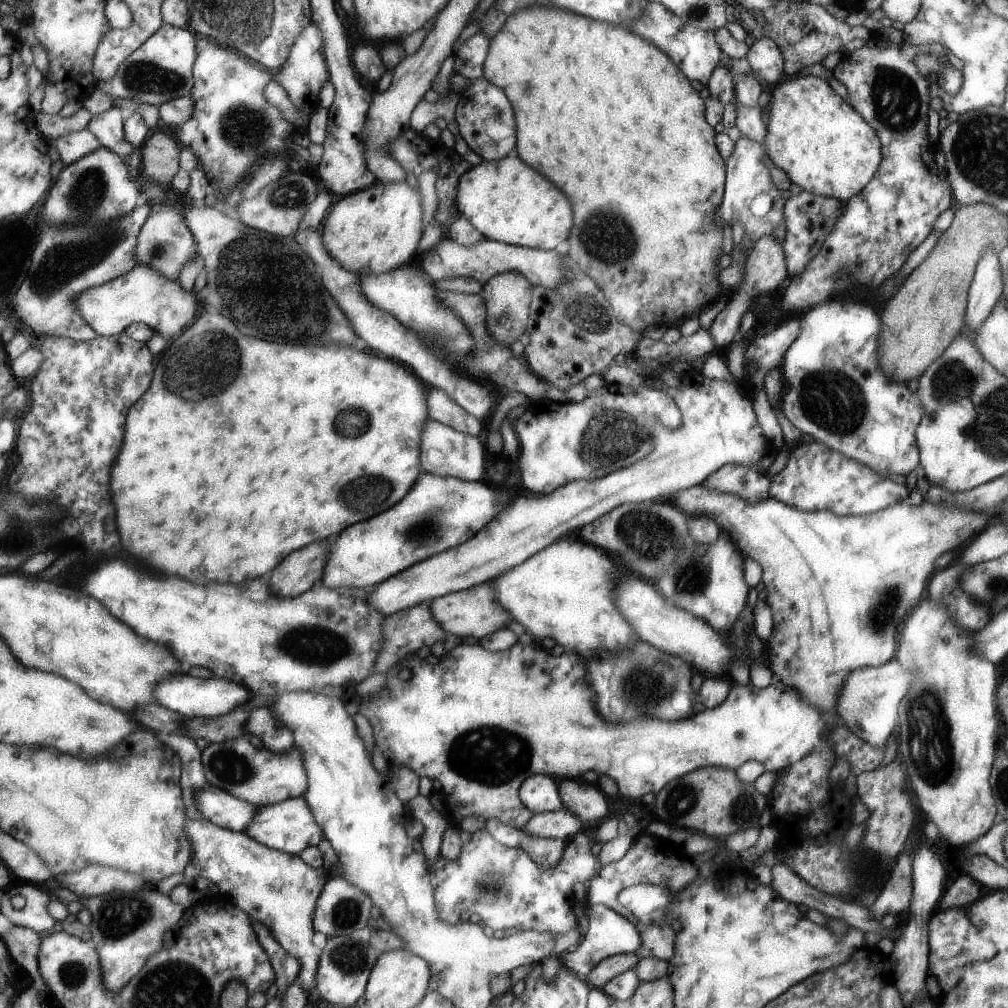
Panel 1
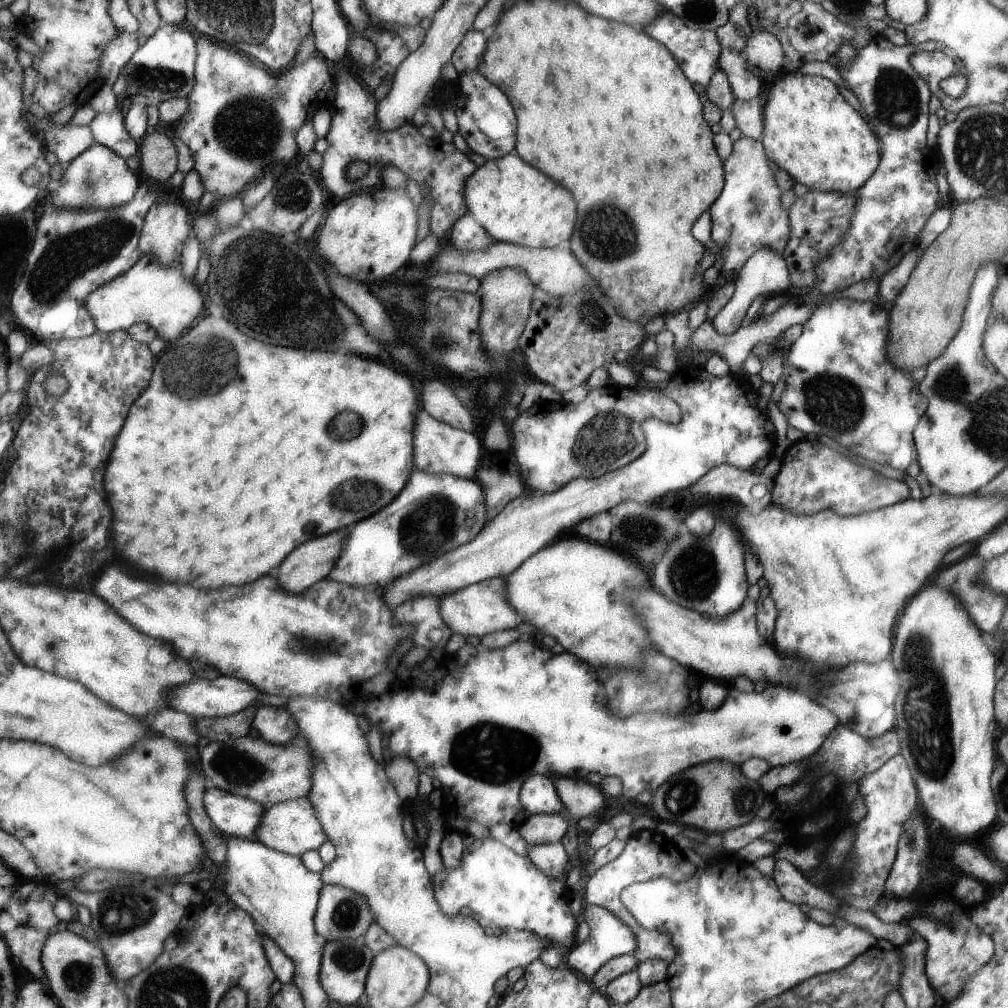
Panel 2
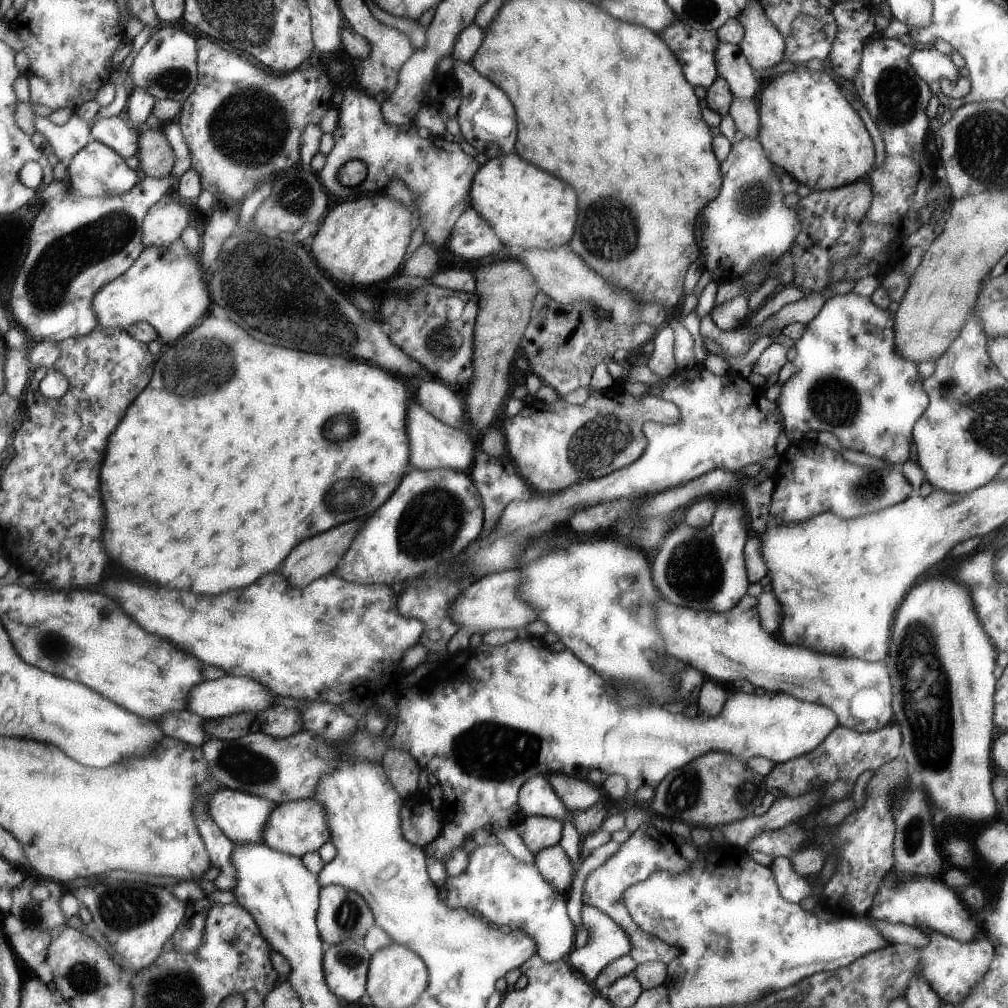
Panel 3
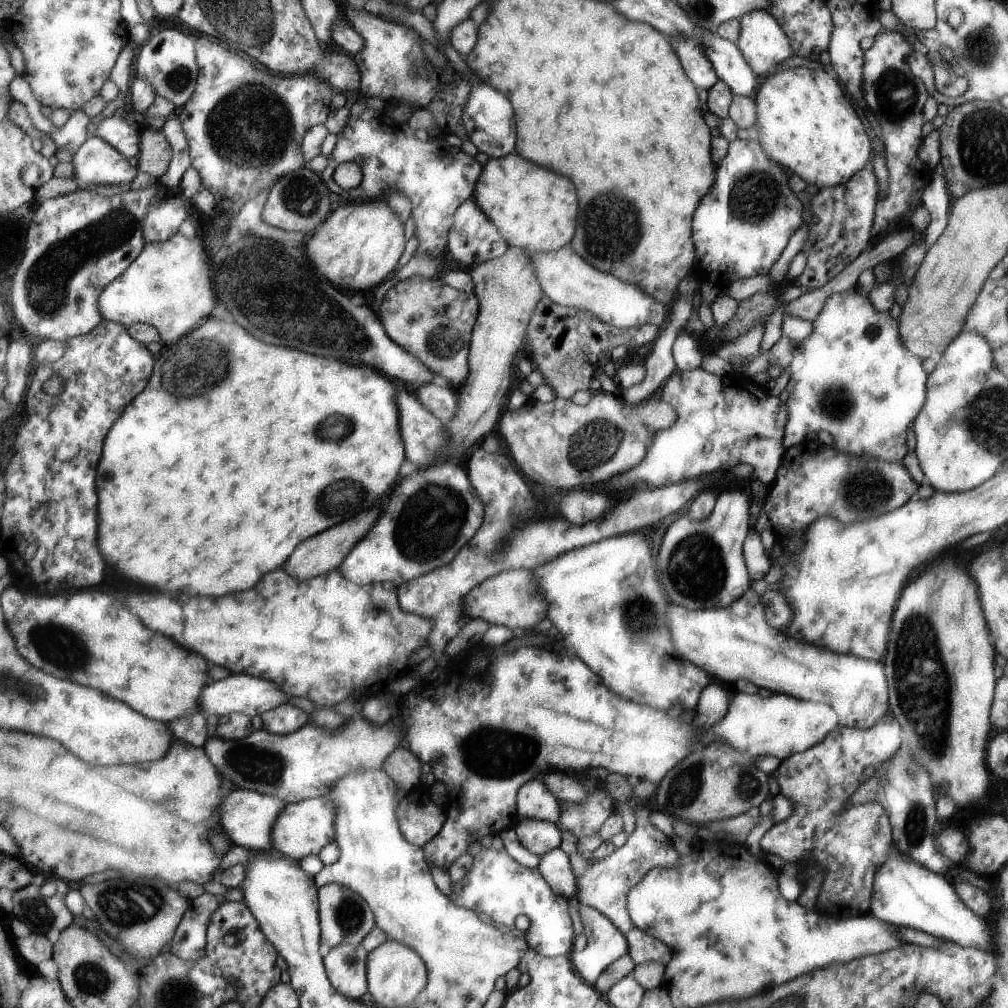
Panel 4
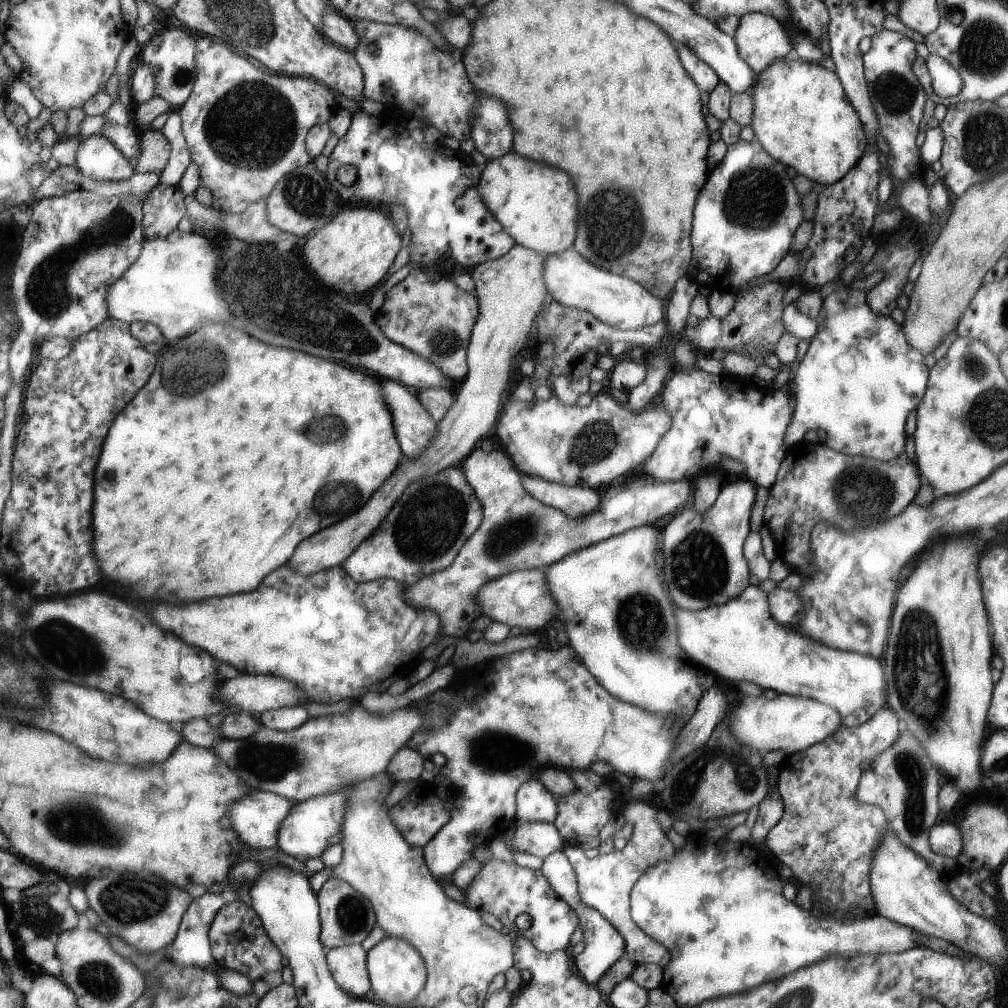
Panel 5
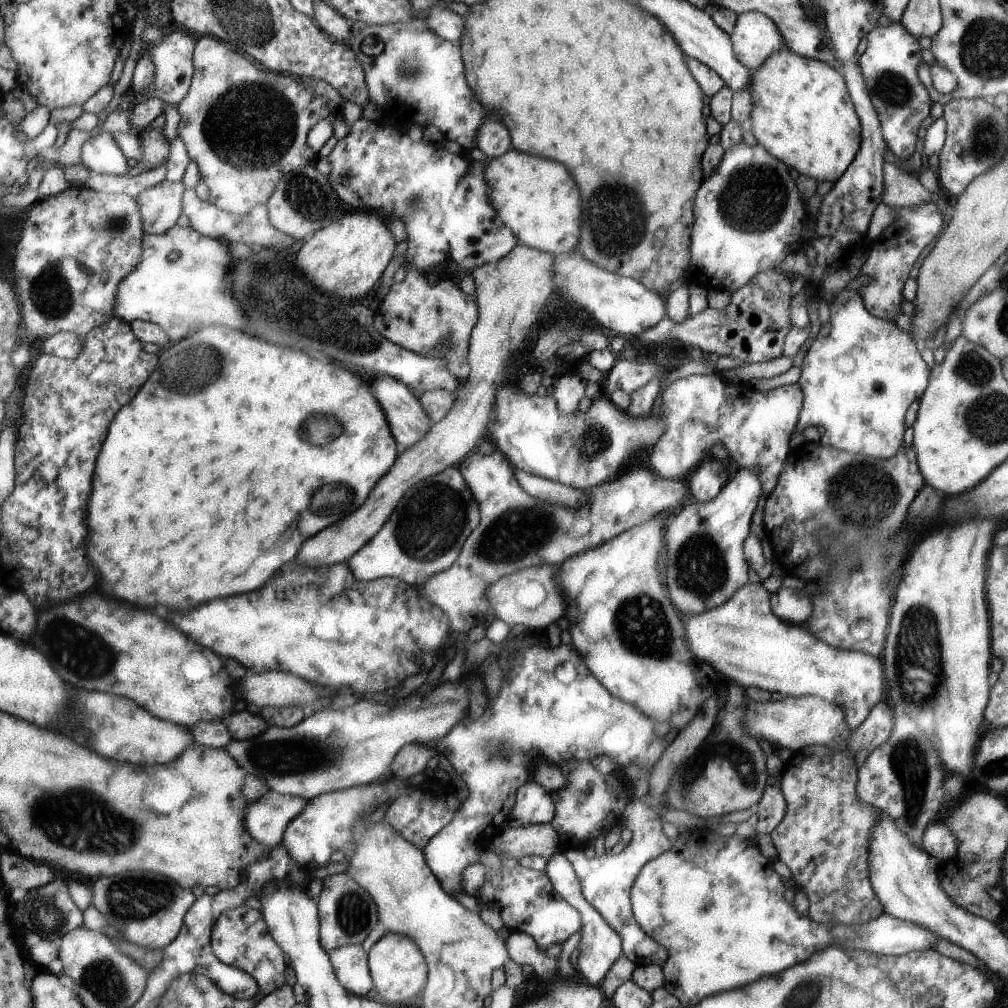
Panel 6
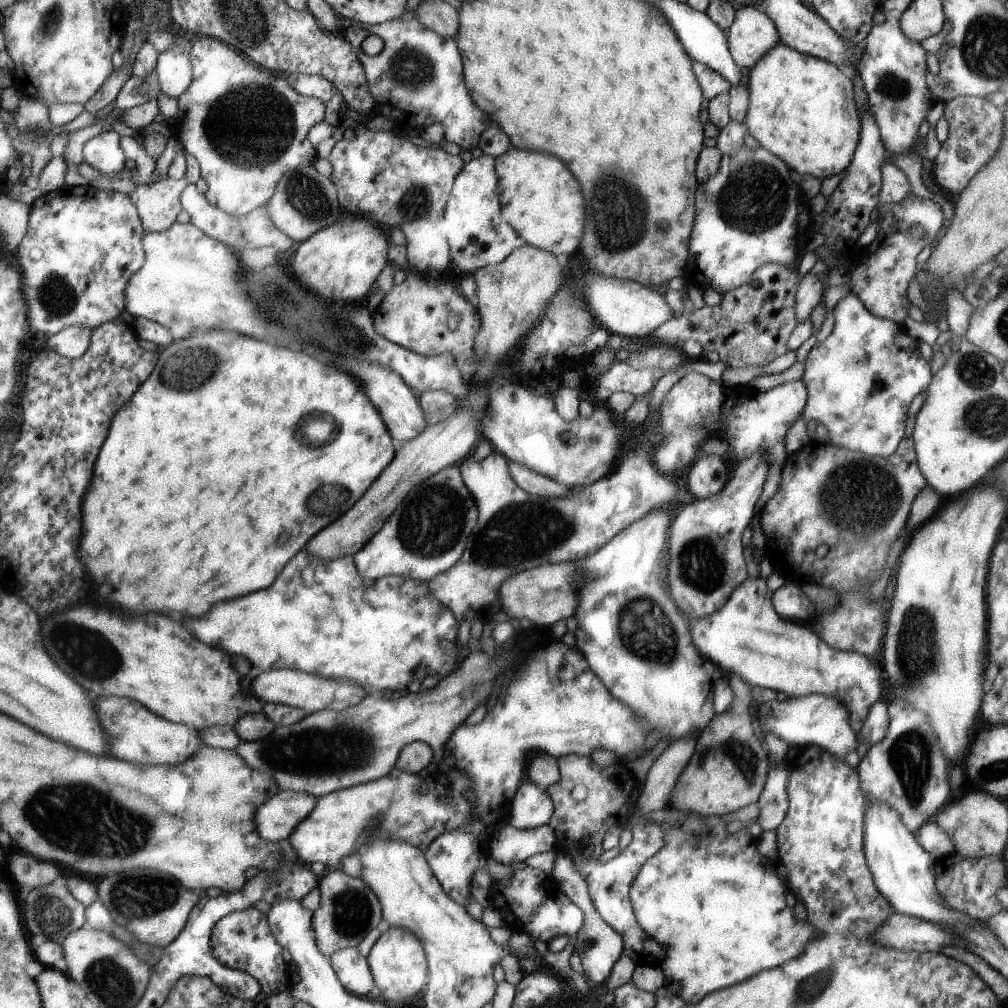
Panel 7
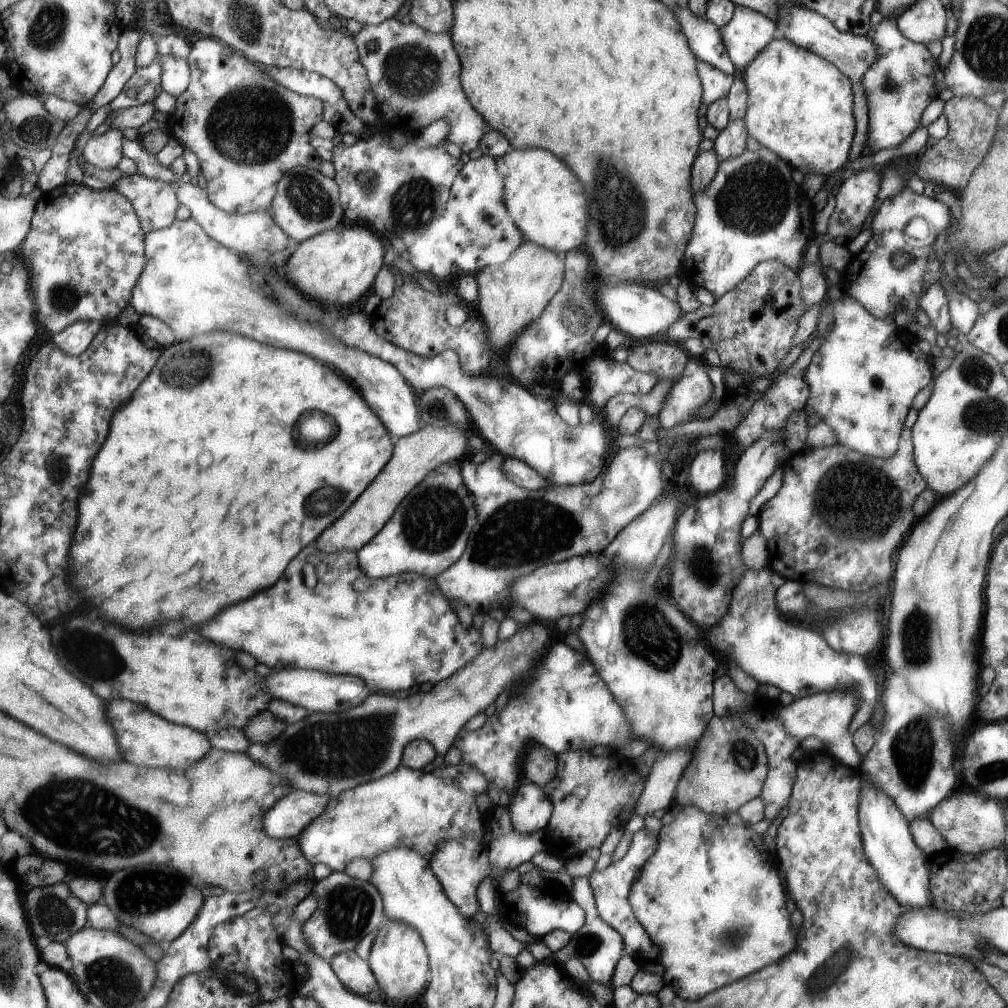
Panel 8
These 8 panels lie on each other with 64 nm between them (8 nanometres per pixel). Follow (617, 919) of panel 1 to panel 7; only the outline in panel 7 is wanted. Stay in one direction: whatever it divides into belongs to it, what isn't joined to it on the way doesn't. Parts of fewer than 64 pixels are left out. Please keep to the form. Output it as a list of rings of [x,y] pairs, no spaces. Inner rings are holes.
[[[557,853],[554,868],[548,873],[560,886],[562,892],[569,897],[569,900],[585,913],[584,927],[575,936],[574,951],[579,953],[582,968],[584,968],[584,977],[591,987],[604,986],[613,973],[614,964],[617,964],[617,961],[624,955],[624,938],[598,913],[590,897],[589,885],[586,884],[585,877],[576,870],[568,855]]]

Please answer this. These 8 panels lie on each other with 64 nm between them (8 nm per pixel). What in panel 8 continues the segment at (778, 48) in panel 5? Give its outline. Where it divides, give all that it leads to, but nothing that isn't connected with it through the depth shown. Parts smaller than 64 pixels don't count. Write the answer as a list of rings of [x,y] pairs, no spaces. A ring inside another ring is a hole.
[[[739,5],[735,6],[732,20],[721,29],[736,69],[748,68],[758,52],[762,52],[778,37],[777,24],[760,12]]]

